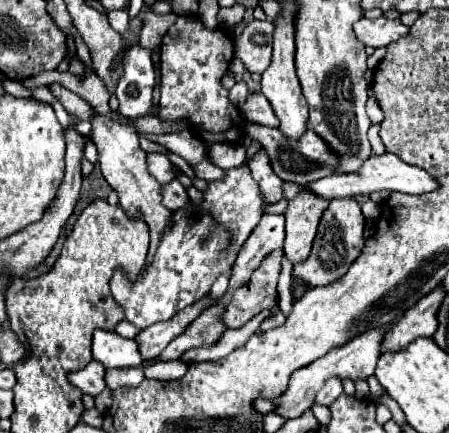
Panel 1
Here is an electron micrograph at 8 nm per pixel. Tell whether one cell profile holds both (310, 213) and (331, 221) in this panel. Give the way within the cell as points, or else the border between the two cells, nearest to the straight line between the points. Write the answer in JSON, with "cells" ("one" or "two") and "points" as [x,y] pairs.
{"cells":"two","points":[[293,266],[305,262],[306,258],[309,258],[321,217],[328,209],[330,202]]}

